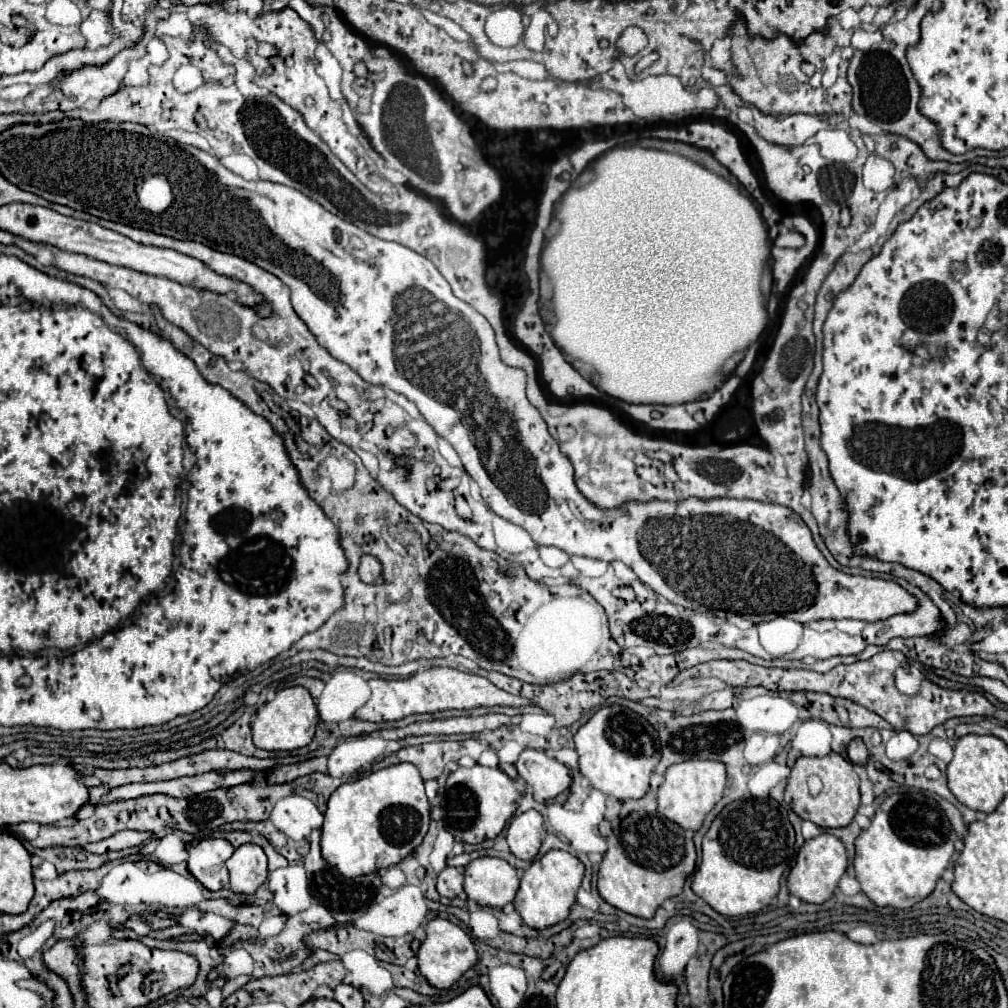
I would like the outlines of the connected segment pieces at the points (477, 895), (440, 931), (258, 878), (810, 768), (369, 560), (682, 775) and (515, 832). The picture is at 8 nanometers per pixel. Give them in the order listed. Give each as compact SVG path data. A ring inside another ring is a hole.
M483 856L465 866L463 888L479 906L501 908L507 902L513 902L515 892L519 890L519 878L509 862Z
M433 918L427 924L427 936L425 936L425 940L417 952L417 960L419 960L421 974L427 978L427 982L431 986L449 988L451 984L455 984L461 978L461 974L465 970L475 966L477 952L475 952L473 940L457 924L453 924L445 918Z
M257 844L239 846L227 860L231 872L231 890L253 894L267 880L267 856Z
M831 752L823 758L817 758L817 756L815 758L809 758L809 756L797 758L795 766L791 770L791 776L787 778L785 802L803 820L811 820L821 828L843 828L843 826L847 826L859 808L859 776L853 770L853 762L843 758L837 752ZM809 776L819 776L823 782L823 790L817 796L809 794L809 788L807 788Z
M363 554L359 562L359 578L367 584L371 584L381 574L381 562L375 556Z
M687 760L681 764L673 764L665 770L665 782L659 786L659 814L683 826L683 830L699 830L703 818L709 810L721 800L725 790L727 774L723 762L717 760Z
M527 810L511 818L505 838L507 838L511 852L517 858L533 860L539 852L543 836L545 836L543 816L537 810Z

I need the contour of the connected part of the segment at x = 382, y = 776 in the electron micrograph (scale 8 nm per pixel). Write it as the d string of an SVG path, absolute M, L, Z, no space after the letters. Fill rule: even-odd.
M393 764L355 782L341 784L327 802L321 854L343 876L355 878L401 862L423 840L429 828L429 800L419 770L409 764Z

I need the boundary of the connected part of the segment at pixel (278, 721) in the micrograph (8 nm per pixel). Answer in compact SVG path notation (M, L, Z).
M291 686L279 690L271 702L259 706L255 720L251 724L253 742L263 750L297 750L313 740L317 722L319 712L309 690L305 686Z

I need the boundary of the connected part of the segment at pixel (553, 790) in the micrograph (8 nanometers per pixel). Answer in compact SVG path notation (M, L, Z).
M525 748L515 766L519 776L533 788L537 802L549 802L569 790L569 768L555 758L549 758L543 750Z

